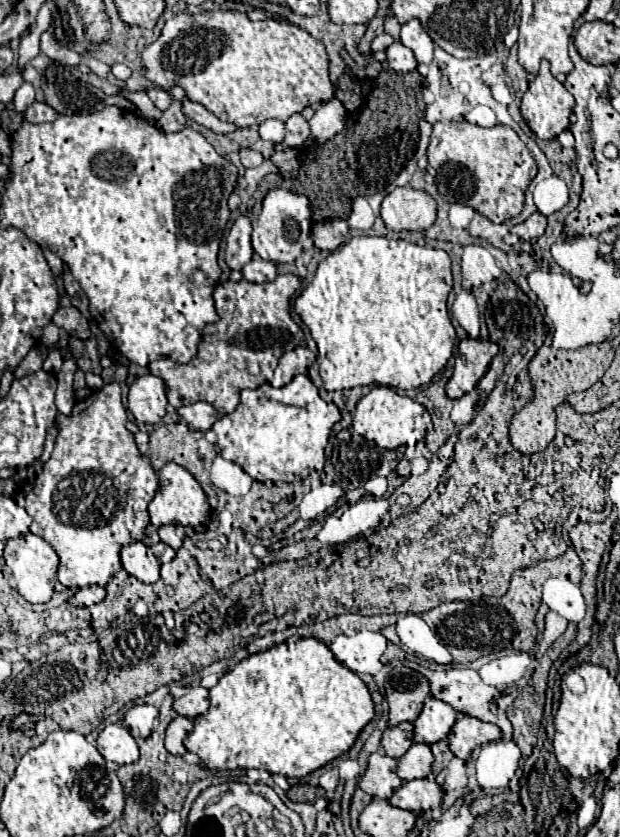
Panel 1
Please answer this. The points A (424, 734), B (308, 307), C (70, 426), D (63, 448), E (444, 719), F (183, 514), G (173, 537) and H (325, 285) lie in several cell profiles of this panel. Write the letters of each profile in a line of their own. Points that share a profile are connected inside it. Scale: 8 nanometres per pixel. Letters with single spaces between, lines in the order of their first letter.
A E
B H
C D
F
G

